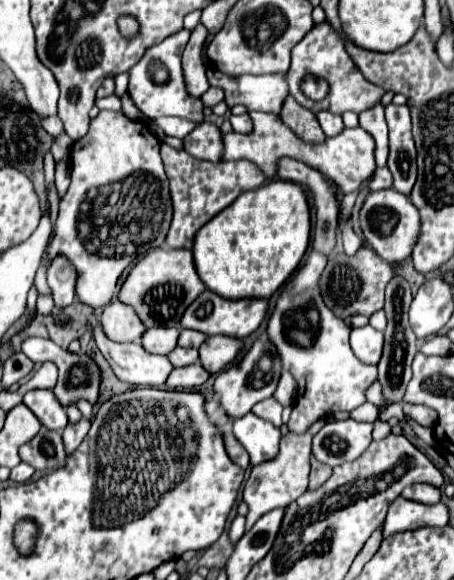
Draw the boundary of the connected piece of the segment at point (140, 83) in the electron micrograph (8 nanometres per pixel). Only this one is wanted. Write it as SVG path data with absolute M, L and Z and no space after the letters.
M189 29L177 31L177 35L169 35L169 39L163 39L161 43L149 47L145 55L129 69L129 97L133 99L135 107L149 119L159 119L163 115L181 117L191 123L203 121L203 103L201 99L195 99L187 95L185 83L183 83L183 69L181 69L181 53L189 41L191 33Z

